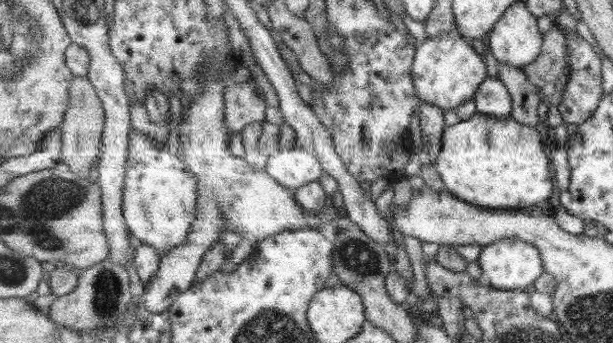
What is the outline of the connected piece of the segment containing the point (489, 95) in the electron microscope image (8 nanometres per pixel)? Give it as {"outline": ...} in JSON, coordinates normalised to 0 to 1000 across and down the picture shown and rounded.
{"outline":[[[806,210],[781,251],[773,297],[781,329],[821,347],[835,335],[838,297],[827,251]]]}

